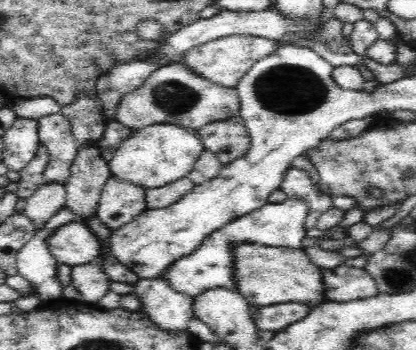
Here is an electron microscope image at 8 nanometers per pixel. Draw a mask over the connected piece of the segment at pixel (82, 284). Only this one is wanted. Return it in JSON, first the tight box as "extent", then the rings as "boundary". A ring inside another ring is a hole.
{"extent":[70,262,111,306],"boundary":[[[97,262],[76,265],[70,271],[70,284],[80,293],[80,304],[95,306],[110,290],[111,278]]]}

